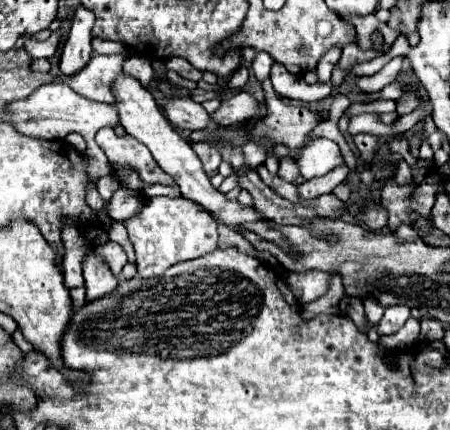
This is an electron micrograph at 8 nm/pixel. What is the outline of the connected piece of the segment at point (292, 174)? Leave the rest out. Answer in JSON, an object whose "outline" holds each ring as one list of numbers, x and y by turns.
{"outline":[[290,157,280,159,278,175,280,175,284,181,294,181,296,177,300,177,300,171,298,171,298,165,294,163,294,159,290,159]]}

